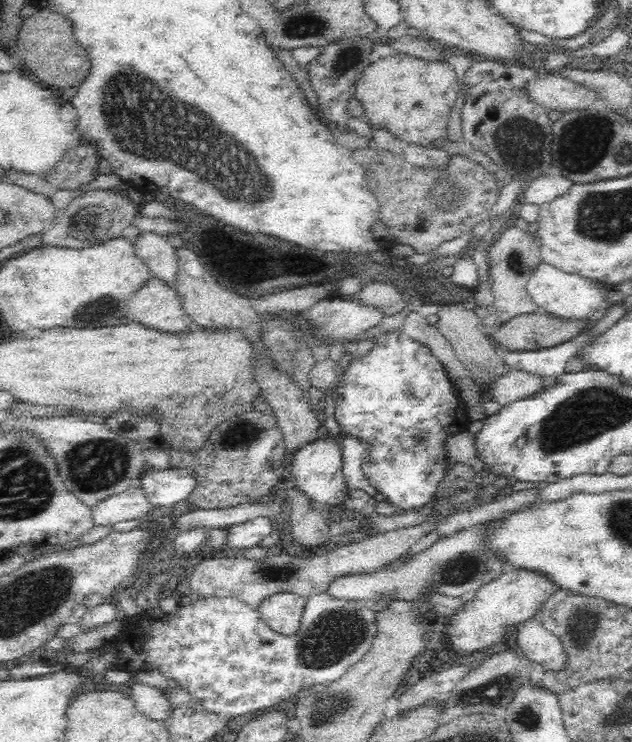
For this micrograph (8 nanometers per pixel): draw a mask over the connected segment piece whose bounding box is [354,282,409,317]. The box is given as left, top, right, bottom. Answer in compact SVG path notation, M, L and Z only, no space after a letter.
M370 282L357 294L358 300L370 306L377 306L385 316L394 316L404 312L409 299L404 297L393 285Z

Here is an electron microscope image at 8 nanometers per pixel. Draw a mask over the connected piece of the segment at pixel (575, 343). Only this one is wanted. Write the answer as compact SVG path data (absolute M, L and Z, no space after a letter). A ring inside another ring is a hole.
M589 331L579 334L572 341L542 350L503 351L503 359L510 369L521 368L532 374L559 377L564 374L566 362L576 348L589 336Z

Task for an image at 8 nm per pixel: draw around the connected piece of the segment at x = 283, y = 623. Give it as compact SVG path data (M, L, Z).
M290 592L266 596L256 607L262 621L280 634L294 634L300 627L305 597Z

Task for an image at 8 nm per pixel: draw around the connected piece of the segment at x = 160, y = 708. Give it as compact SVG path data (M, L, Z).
M135 682L128 693L133 698L138 712L148 716L150 720L163 722L173 713L165 692L156 687Z

